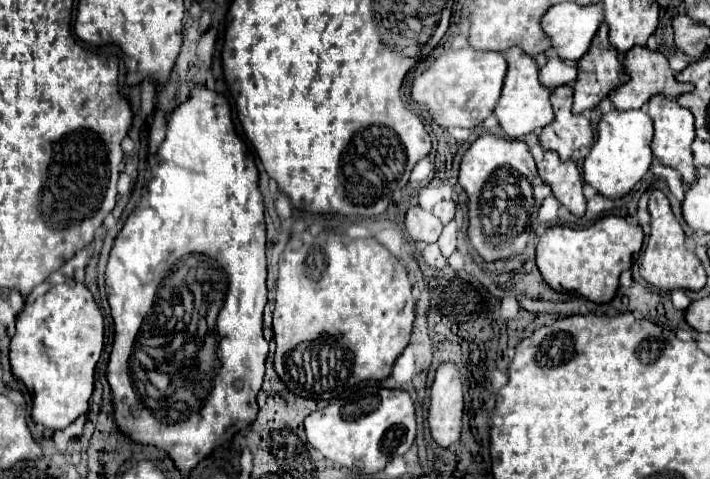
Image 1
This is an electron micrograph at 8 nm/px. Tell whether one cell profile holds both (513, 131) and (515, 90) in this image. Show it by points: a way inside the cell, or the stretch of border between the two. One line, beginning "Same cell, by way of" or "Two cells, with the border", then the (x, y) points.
Same cell, by way of (518, 111)

